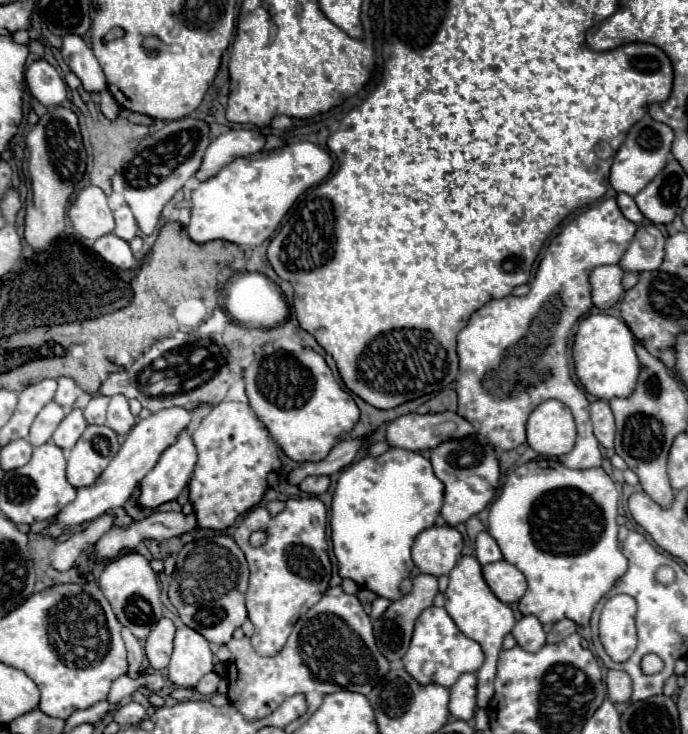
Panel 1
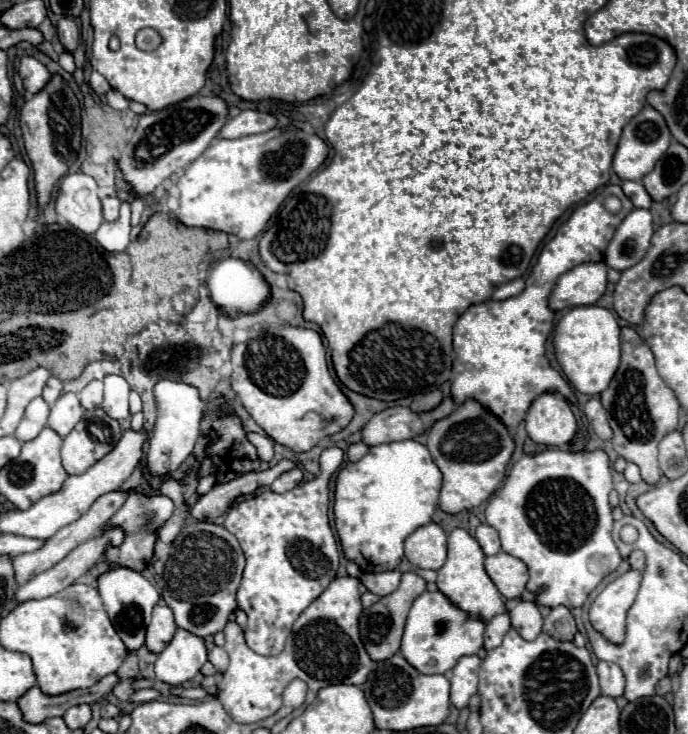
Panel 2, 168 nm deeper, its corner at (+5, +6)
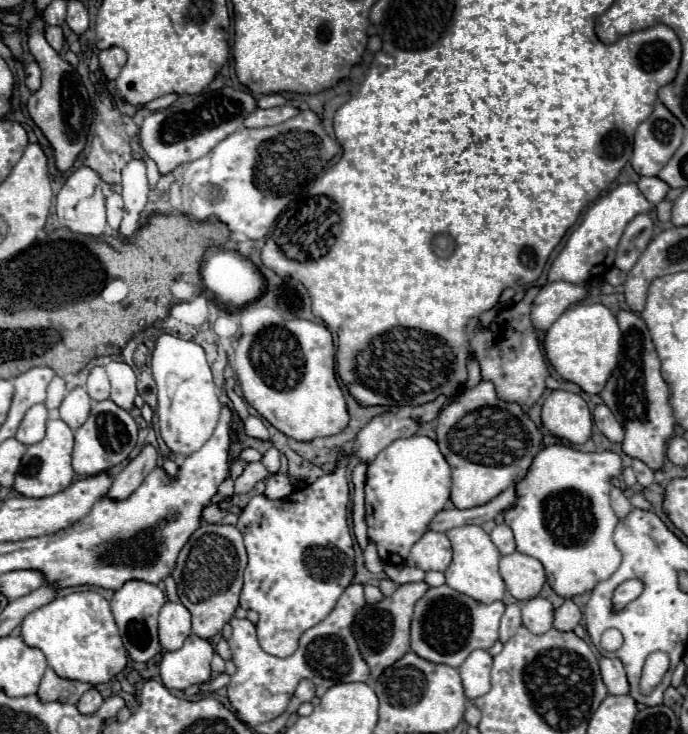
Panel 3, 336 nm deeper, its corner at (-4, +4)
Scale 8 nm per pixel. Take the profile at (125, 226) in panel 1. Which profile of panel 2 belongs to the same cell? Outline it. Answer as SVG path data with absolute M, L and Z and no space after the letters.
M105 197L101 199L103 205L103 219L105 221L115 221L119 217L119 199L117 197Z

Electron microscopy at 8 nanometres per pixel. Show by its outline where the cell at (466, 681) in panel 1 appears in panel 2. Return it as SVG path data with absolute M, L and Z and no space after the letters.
M465 655L449 673L451 681L451 703L457 709L467 707L469 697L477 693L477 675L481 659L477 655Z

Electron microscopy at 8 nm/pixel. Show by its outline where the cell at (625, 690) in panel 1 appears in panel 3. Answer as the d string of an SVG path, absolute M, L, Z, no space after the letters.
M602 657L600 671L602 671L602 679L604 679L604 685L608 687L610 695L626 695L630 691L626 671L618 659Z

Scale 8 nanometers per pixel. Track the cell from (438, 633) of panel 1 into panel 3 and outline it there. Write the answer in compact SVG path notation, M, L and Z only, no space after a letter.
M448 585L432 587L416 603L410 647L418 657L426 661L460 667L474 649L490 649L498 641L498 623L504 609L506 607L502 601L484 605L468 595L450 589Z

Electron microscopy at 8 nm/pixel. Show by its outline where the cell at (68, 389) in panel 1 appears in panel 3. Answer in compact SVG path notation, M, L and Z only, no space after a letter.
M54 377L54 379L52 379L52 383L48 385L46 407L48 407L50 411L58 409L58 407L60 407L60 403L62 403L62 399L64 399L64 395L66 395L66 381L64 381L62 377Z

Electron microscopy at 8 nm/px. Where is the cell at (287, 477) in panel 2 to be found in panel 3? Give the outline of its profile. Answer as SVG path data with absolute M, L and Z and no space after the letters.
M274 473L266 479L266 491L264 495L270 499L284 499L286 495L292 495L296 491L294 479L282 473Z

